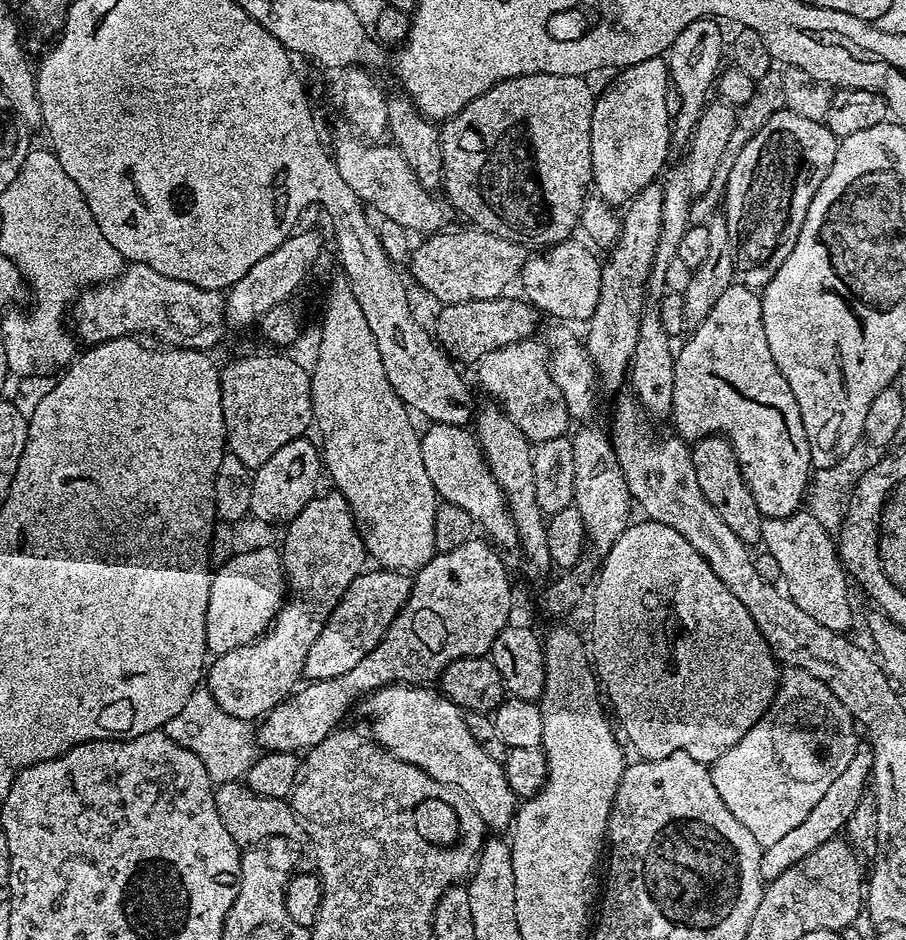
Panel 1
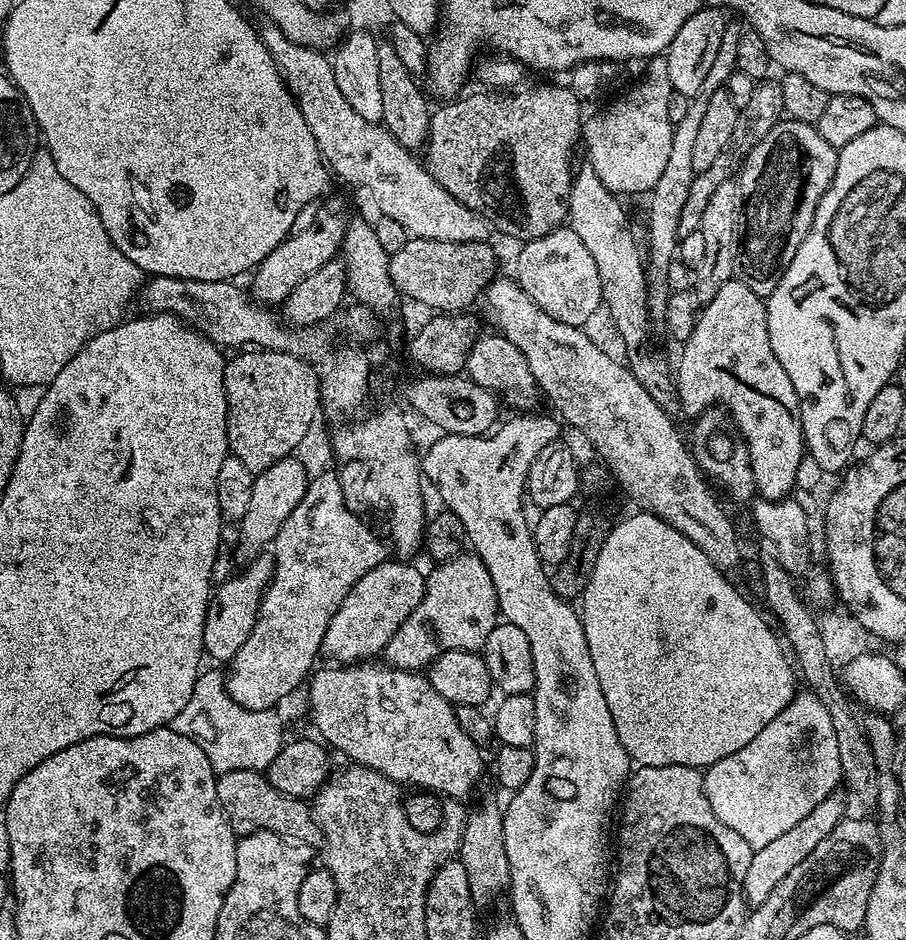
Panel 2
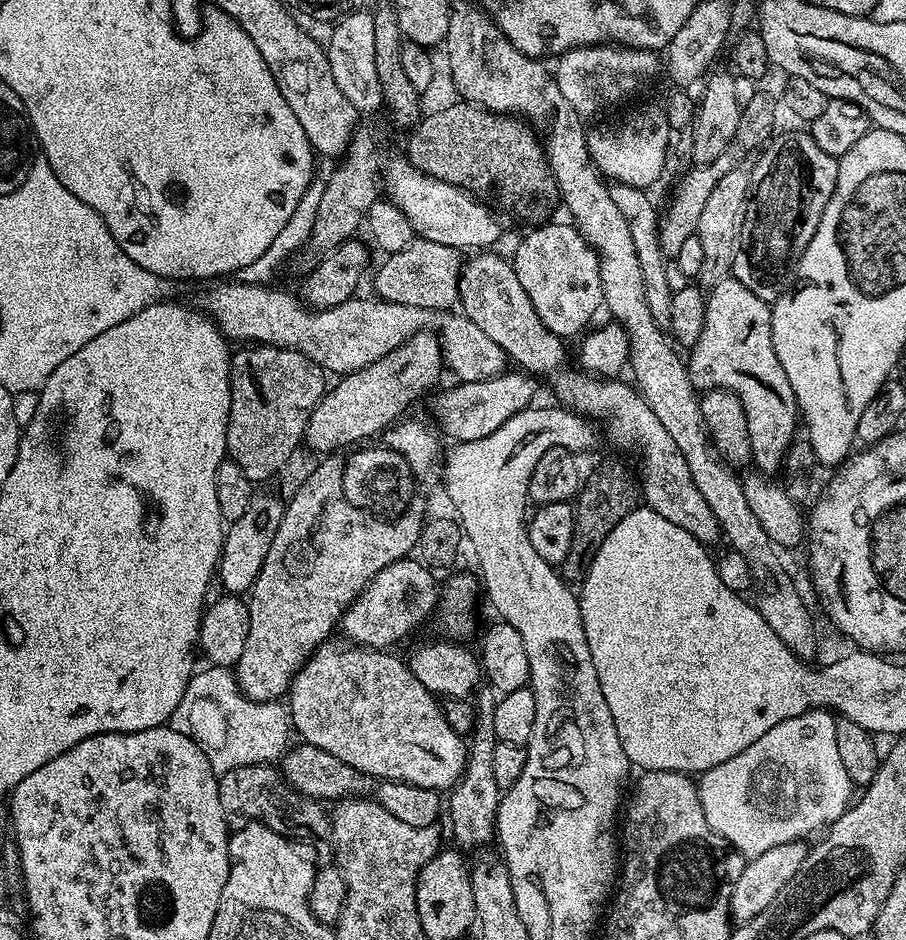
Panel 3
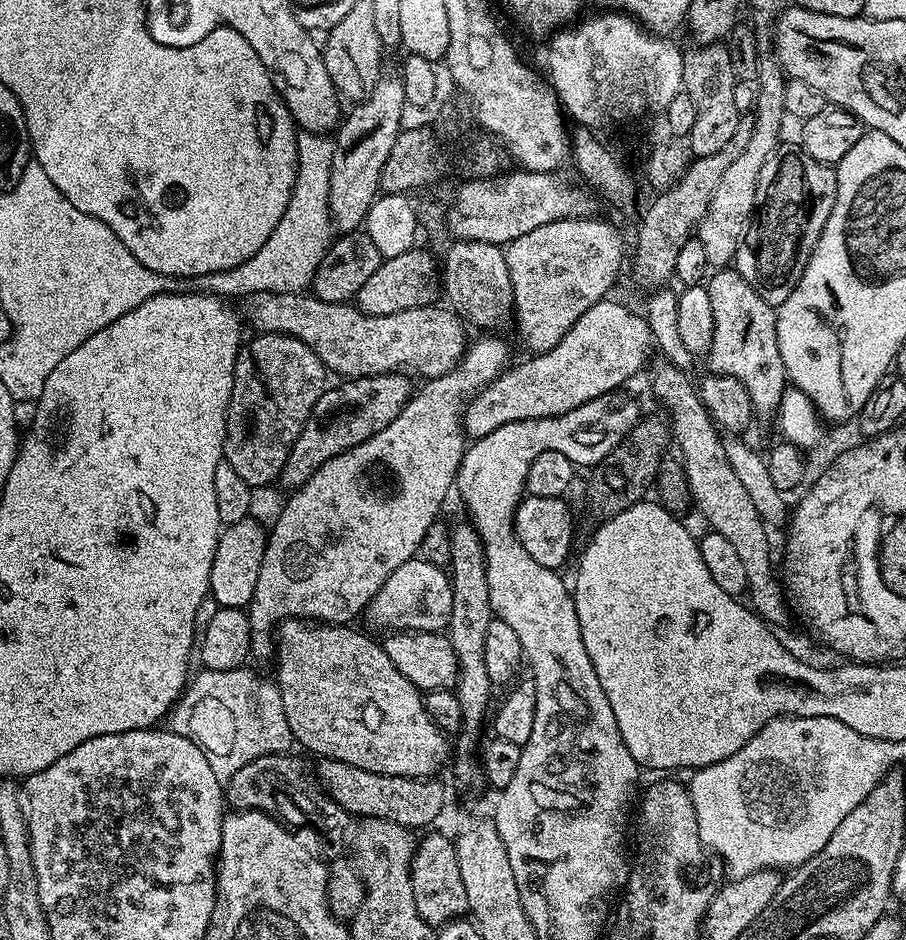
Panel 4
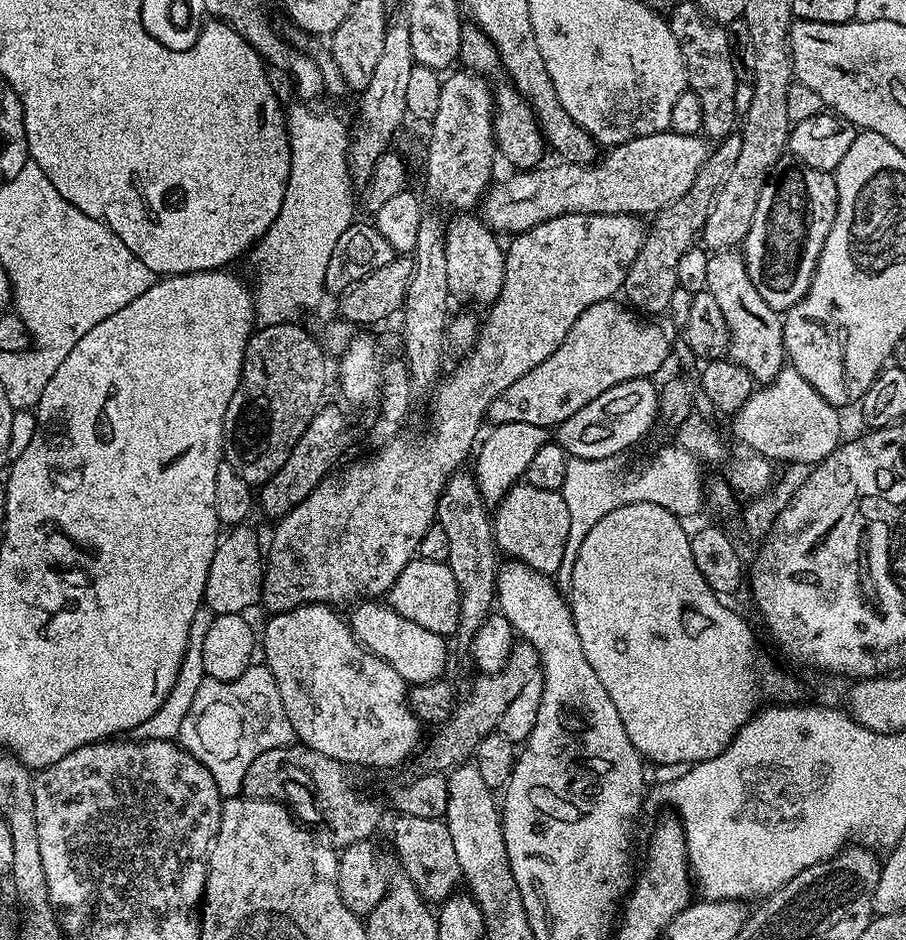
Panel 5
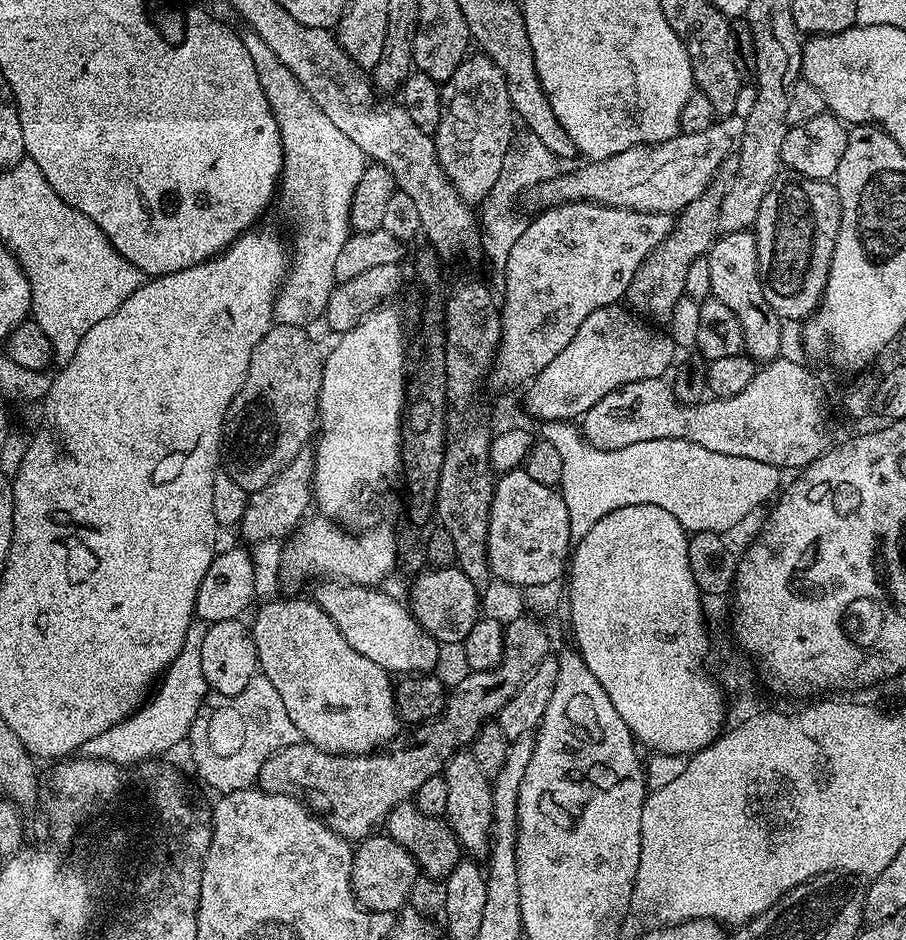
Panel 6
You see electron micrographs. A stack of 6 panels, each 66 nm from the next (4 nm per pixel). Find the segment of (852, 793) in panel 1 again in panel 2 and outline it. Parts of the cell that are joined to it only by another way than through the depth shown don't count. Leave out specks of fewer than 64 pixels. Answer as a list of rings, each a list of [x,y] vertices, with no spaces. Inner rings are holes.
[[[833,794],[822,802],[818,802],[818,806],[806,818],[802,818],[802,822],[798,822],[798,826],[786,830],[786,834],[780,835],[779,838],[774,838],[774,842],[755,849],[750,860],[750,870],[746,872],[745,901],[752,906],[766,902],[766,898],[770,898],[770,894],[774,891],[774,886],[778,886],[778,882],[782,882],[782,878],[786,878],[786,874],[790,874],[790,870],[794,870],[794,866],[798,866],[798,862],[802,862],[802,858],[809,856],[814,850],[814,846],[818,846],[818,842],[822,842],[822,838],[830,835],[834,826],[838,826],[845,819],[844,800],[840,794]]]

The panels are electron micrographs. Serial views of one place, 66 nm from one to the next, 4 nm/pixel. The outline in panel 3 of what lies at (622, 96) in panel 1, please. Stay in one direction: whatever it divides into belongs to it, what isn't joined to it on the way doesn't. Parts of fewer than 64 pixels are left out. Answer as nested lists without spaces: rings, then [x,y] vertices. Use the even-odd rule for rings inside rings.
[[[657,105],[634,113],[616,126],[587,131],[588,152],[592,163],[600,169],[601,175],[613,183],[649,189],[662,174],[668,156],[672,131],[666,122],[663,109]]]

